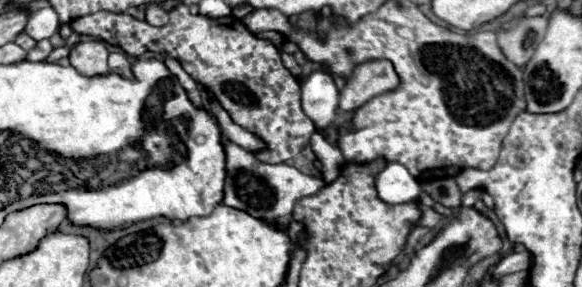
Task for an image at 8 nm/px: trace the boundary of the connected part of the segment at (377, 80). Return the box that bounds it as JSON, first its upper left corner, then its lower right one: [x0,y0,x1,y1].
[339,61,399,111]

